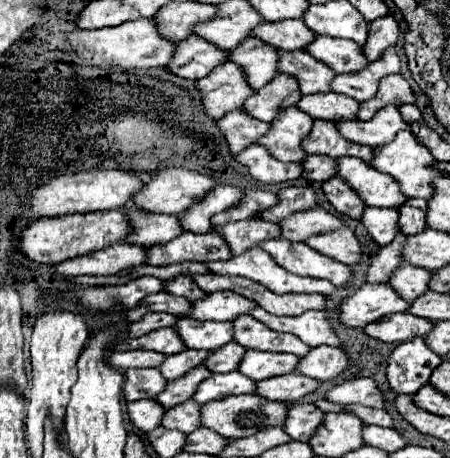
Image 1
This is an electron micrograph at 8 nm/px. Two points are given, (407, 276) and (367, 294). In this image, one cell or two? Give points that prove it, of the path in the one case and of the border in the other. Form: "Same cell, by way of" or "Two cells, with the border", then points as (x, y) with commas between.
Two cells, with the border (389, 283), (391, 286), (393, 286), (395, 292), (401, 294), (401, 296), (404, 299), (406, 299), (406, 301), (411, 302)

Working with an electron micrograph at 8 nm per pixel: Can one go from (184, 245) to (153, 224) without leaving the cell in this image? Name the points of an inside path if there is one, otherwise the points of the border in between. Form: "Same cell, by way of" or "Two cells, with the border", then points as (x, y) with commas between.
Two cells, with the border (149, 248), (154, 245), (162, 245), (162, 243), (172, 241), (172, 239), (179, 237), (180, 235), (182, 235), (182, 233), (185, 232)

